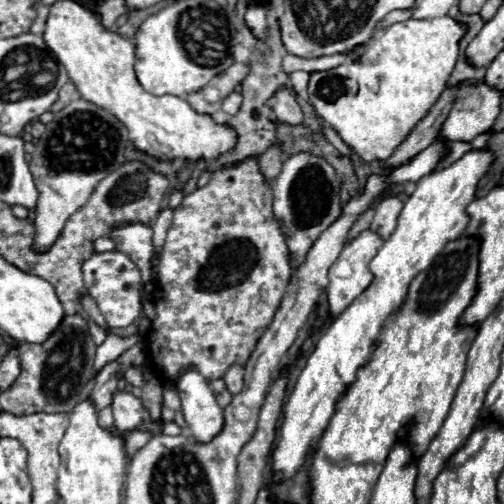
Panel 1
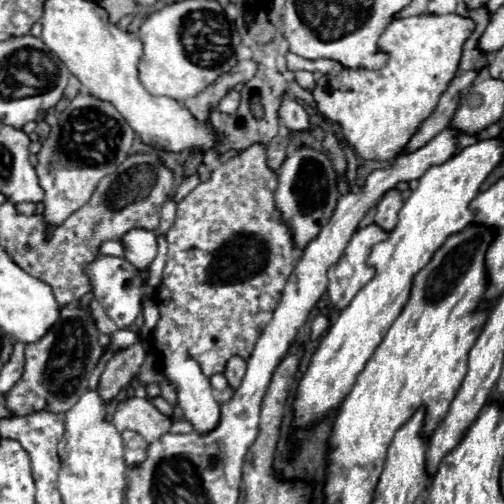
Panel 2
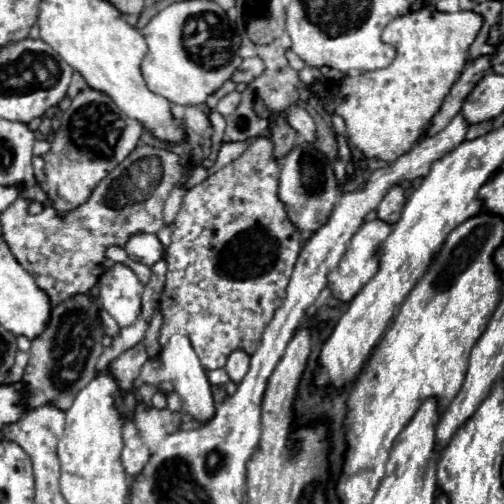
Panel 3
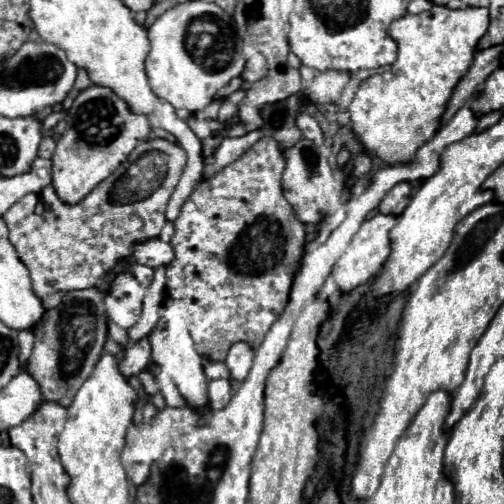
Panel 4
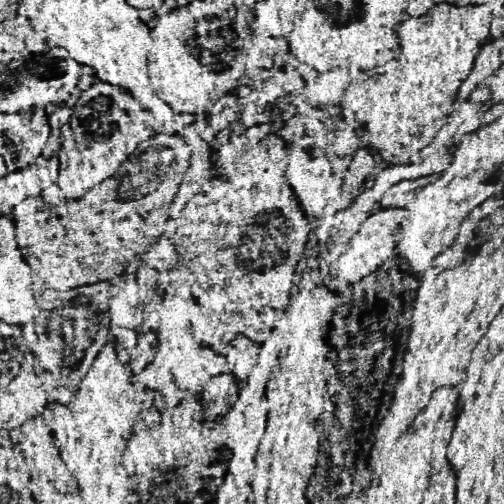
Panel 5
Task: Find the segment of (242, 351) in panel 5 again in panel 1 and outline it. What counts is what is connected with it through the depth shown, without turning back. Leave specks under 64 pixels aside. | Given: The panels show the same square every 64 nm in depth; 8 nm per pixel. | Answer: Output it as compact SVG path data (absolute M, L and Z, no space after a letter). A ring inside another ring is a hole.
M232 364L228 368L228 372L224 374L224 382L226 382L226 388L232 392L232 394L238 394L242 390L242 380L244 380L244 366L240 364Z

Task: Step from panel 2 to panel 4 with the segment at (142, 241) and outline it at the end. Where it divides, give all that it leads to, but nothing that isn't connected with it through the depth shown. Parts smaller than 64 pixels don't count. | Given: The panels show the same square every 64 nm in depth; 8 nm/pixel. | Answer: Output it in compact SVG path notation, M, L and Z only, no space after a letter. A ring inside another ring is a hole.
M154 238L148 240L144 244L134 246L134 254L132 260L138 264L146 264L150 268L160 268L160 266L168 266L168 246L166 242Z

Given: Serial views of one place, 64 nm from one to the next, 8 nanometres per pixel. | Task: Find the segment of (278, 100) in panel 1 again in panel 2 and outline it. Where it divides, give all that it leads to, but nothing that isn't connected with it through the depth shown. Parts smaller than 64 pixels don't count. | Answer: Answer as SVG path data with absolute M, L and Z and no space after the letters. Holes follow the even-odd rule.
M284 98L280 106L280 120L282 124L292 132L308 132L310 130L310 118L306 110L292 98Z

